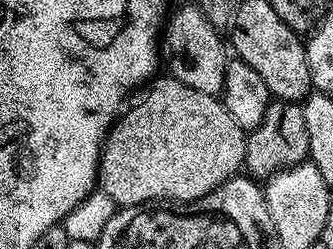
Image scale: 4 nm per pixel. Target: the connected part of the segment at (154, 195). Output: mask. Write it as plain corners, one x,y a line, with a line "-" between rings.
169,77
157,79
141,92
142,99
131,102
119,114
102,145
97,186
118,207
135,207
151,201
194,203
239,174
246,161
247,132
232,121
232,113
228,113
221,98
200,93
200,89
188,89
188,85

